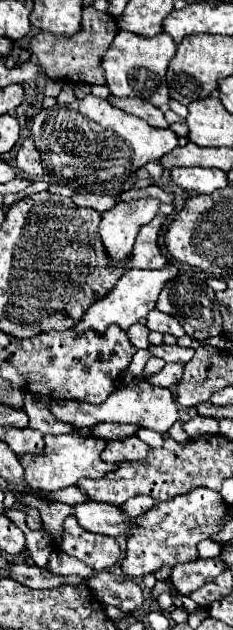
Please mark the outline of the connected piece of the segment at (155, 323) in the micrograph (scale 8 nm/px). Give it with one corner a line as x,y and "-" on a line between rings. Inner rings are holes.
153,309
153,313
149,313
147,329
149,331
159,331
159,333
171,333
173,337
183,337
185,335
183,327
175,321
175,317
165,315
165,313
157,311
157,309

